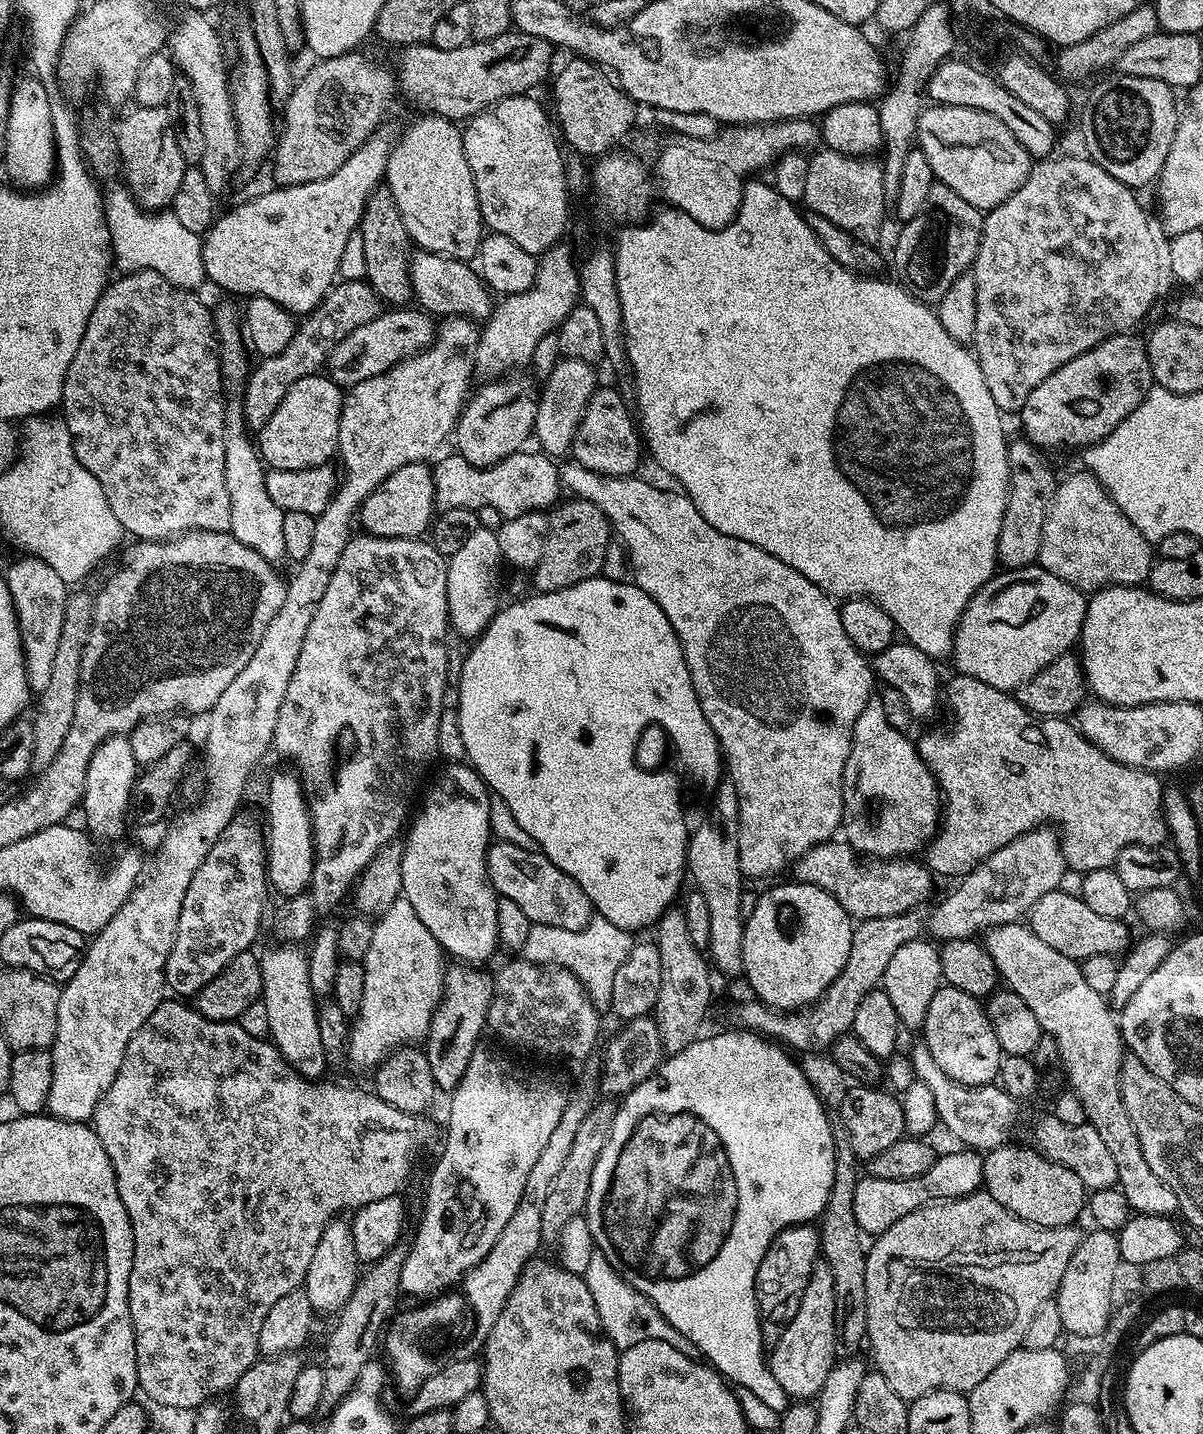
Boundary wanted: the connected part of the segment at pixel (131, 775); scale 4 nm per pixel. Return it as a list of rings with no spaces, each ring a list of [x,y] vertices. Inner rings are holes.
[[[111,736],[105,744],[96,748],[86,770],[82,813],[87,831],[97,841],[116,840],[123,834],[124,819],[127,821],[130,816],[132,788],[136,784],[137,775],[138,765],[128,736]]]

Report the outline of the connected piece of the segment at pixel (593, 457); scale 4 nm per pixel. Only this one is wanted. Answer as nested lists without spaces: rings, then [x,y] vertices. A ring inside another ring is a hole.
[[[597,387],[596,393],[590,398],[582,414],[582,422],[574,434],[570,456],[586,466],[586,470],[594,470],[599,476],[630,476],[640,464],[642,436],[630,411],[629,401],[627,404],[625,397],[615,387],[612,388]]]

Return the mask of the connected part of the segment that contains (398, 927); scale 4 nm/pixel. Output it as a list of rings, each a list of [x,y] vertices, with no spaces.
[[[399,899],[374,923],[374,942],[366,950],[362,961],[365,968],[365,989],[358,1015],[351,1021],[348,1033],[349,1061],[353,1060],[360,1068],[375,1069],[390,1053],[401,1046],[412,1046],[423,1041],[430,1030],[430,1022],[440,1005],[444,993],[444,974],[446,971],[445,953],[440,944],[422,926],[422,918],[414,914],[414,906],[406,899]]]

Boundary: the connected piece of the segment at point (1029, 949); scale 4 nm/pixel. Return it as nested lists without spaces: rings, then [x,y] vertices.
[[[1017,922],[1003,924],[997,928],[989,928],[983,933],[982,943],[990,958],[994,958],[994,966],[999,979],[1006,983],[1007,991],[1018,994],[1030,1010],[1034,1010],[1034,1018],[1038,1018],[1041,1033],[1050,1034],[1051,1039],[1058,1046],[1060,1055],[1059,1063],[1064,1066],[1064,1072],[1068,1075],[1067,1087],[1082,1102],[1082,1110],[1086,1110],[1088,1123],[1098,1130],[1102,1142],[1106,1142],[1111,1156],[1114,1158],[1114,1166],[1118,1166],[1117,1185],[1122,1194],[1126,1194],[1126,1202],[1130,1202],[1133,1213],[1142,1216],[1166,1216],[1175,1217],[1178,1212],[1178,1198],[1174,1198],[1174,1190],[1150,1170],[1146,1162],[1146,1154],[1142,1154],[1142,1142],[1138,1142],[1138,1134],[1134,1130],[1134,1122],[1130,1122],[1130,1114],[1126,1114],[1126,1102],[1122,1102],[1122,1090],[1120,1089],[1120,1071],[1126,1055],[1124,1040],[1120,1037],[1120,1026],[1109,1001],[1098,990],[1094,990],[1087,984],[1086,978],[1082,978],[1082,970],[1077,961],[1066,958],[1066,954],[1058,954],[1054,946],[1046,946],[1042,938],[1032,933],[1027,923]]]

